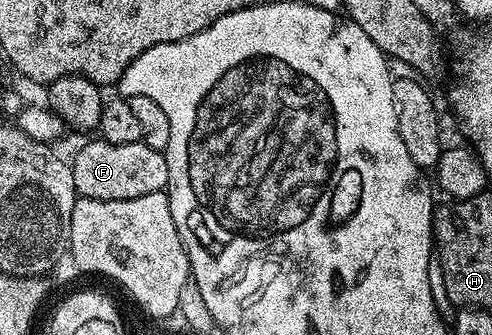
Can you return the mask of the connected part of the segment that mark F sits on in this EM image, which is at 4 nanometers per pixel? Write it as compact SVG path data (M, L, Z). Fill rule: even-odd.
M93 138L74 156L71 167L78 197L86 196L92 200L126 200L143 198L143 194L155 194L169 187L169 171L164 152L151 150L151 146L140 142L119 146L100 138Z

